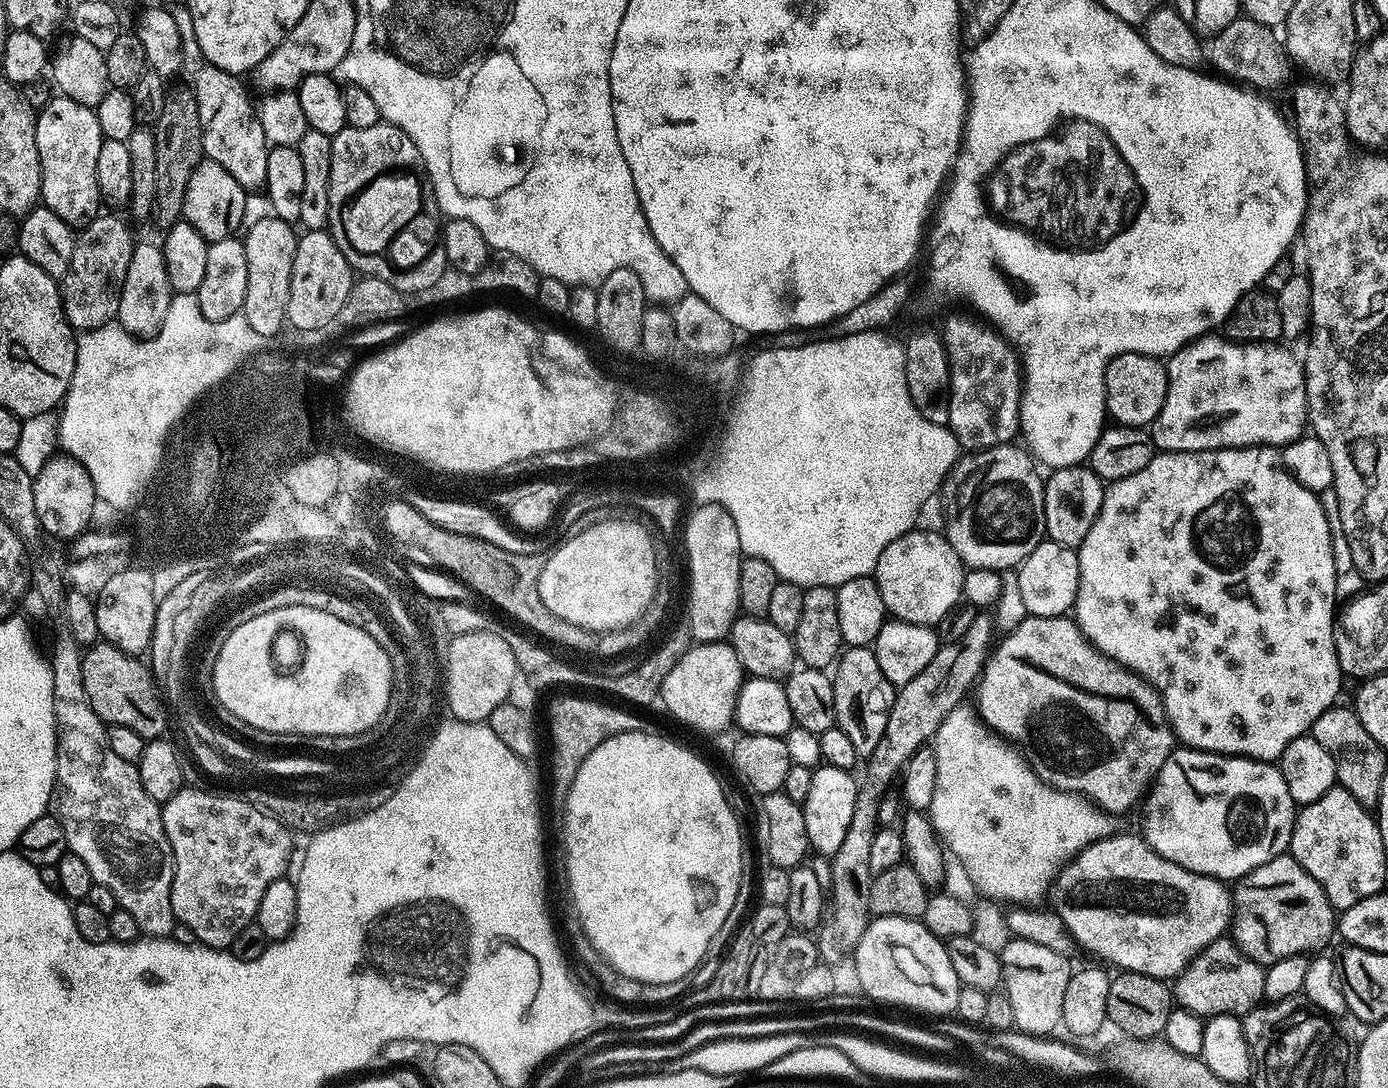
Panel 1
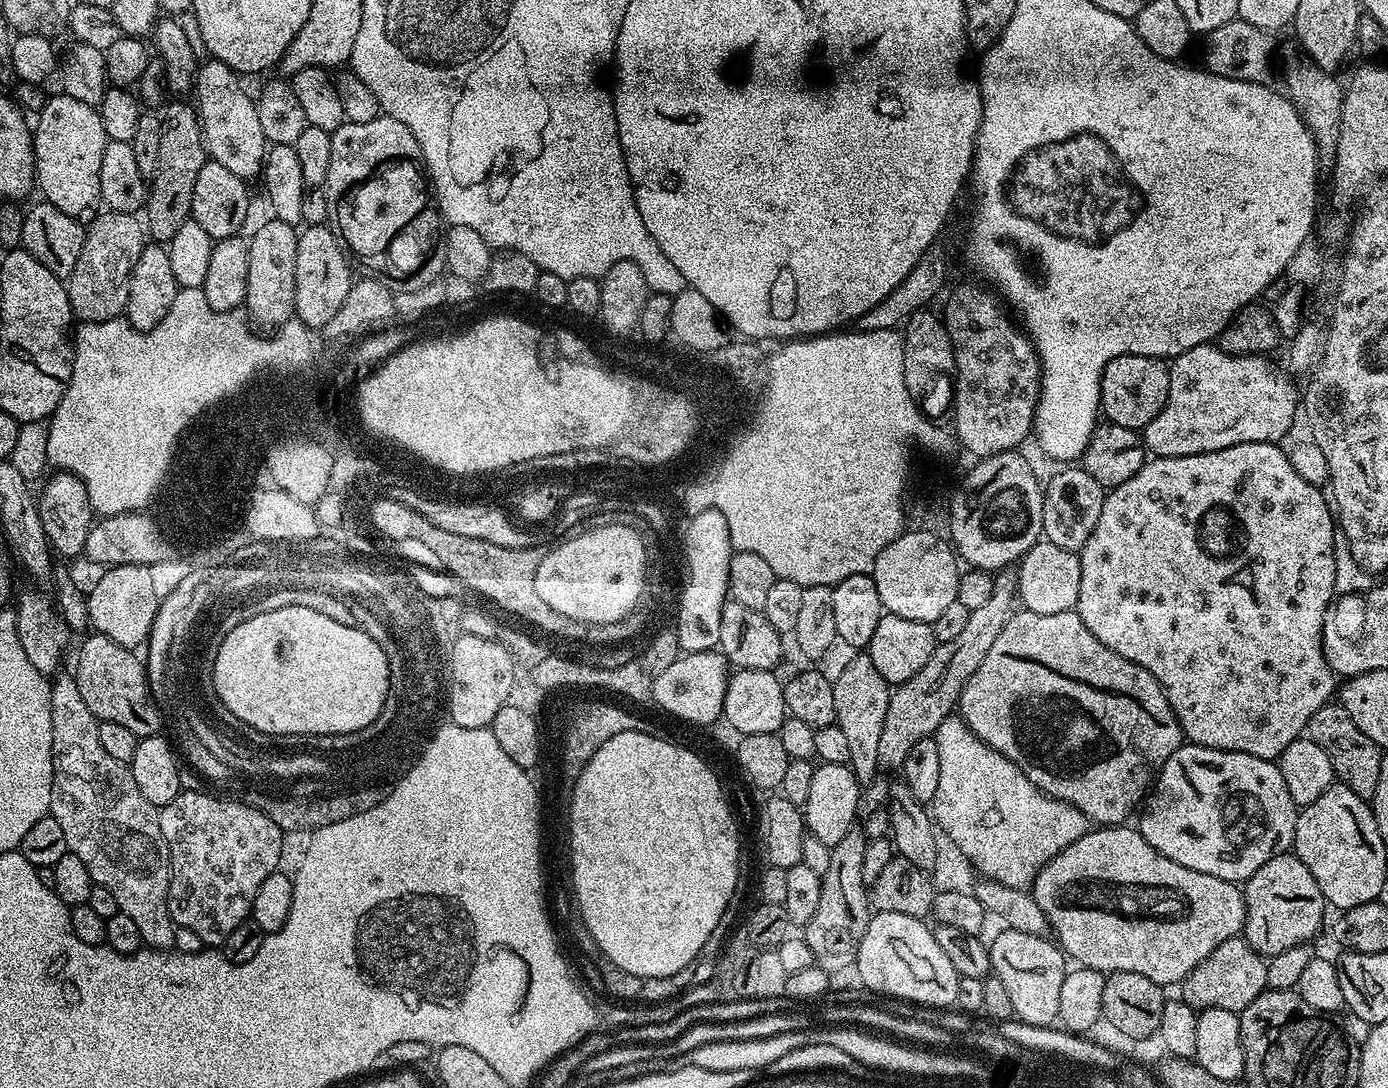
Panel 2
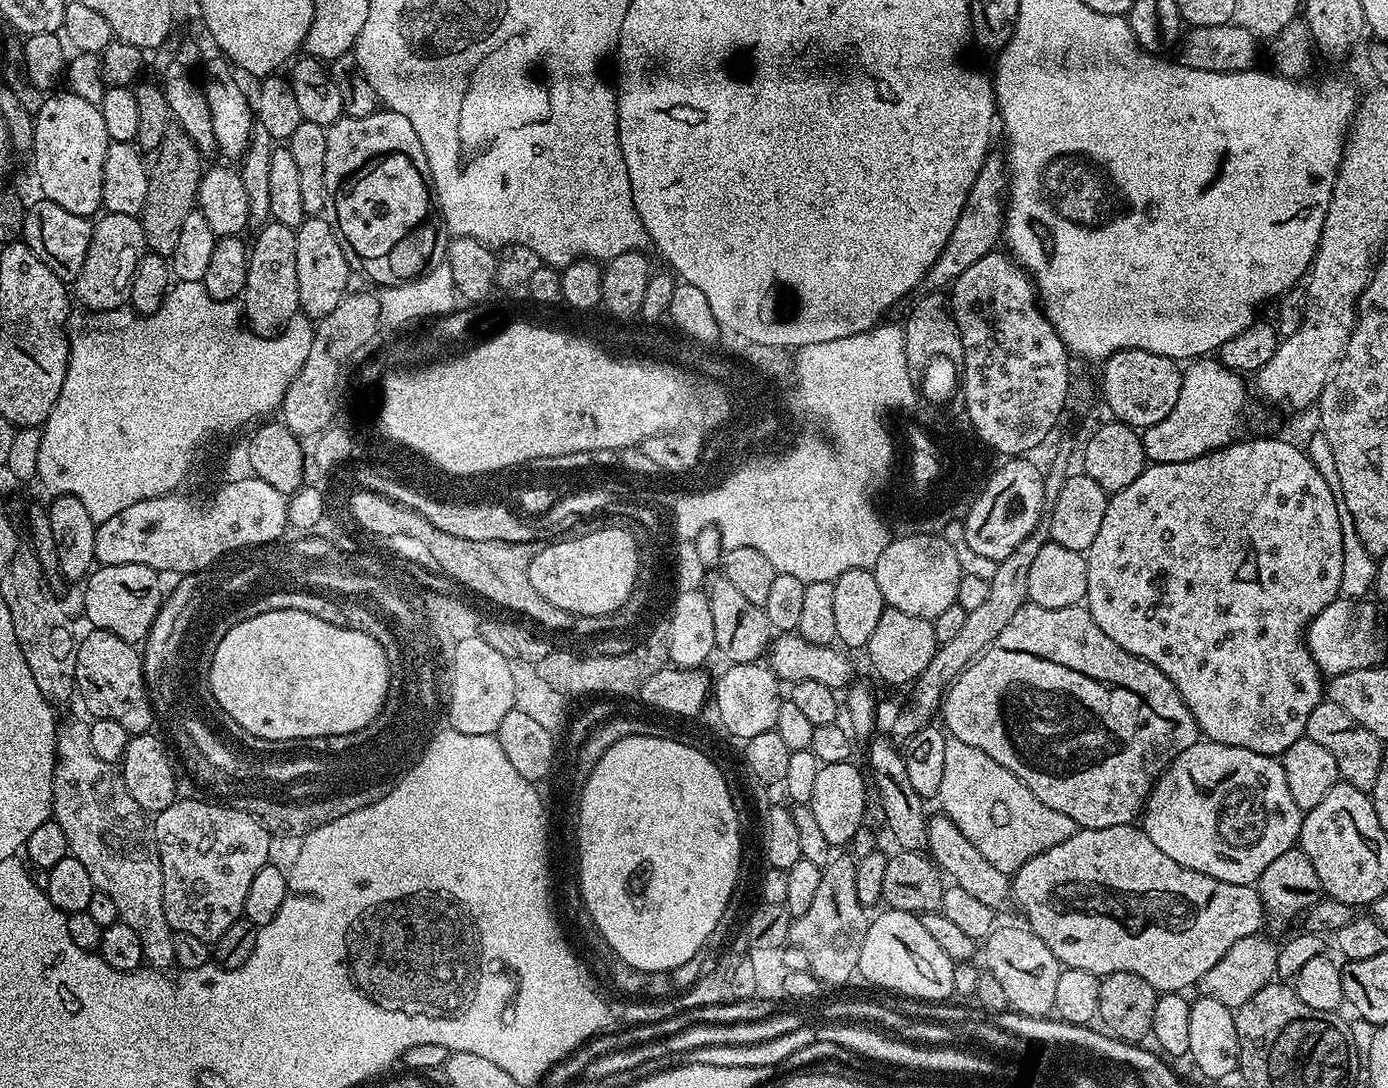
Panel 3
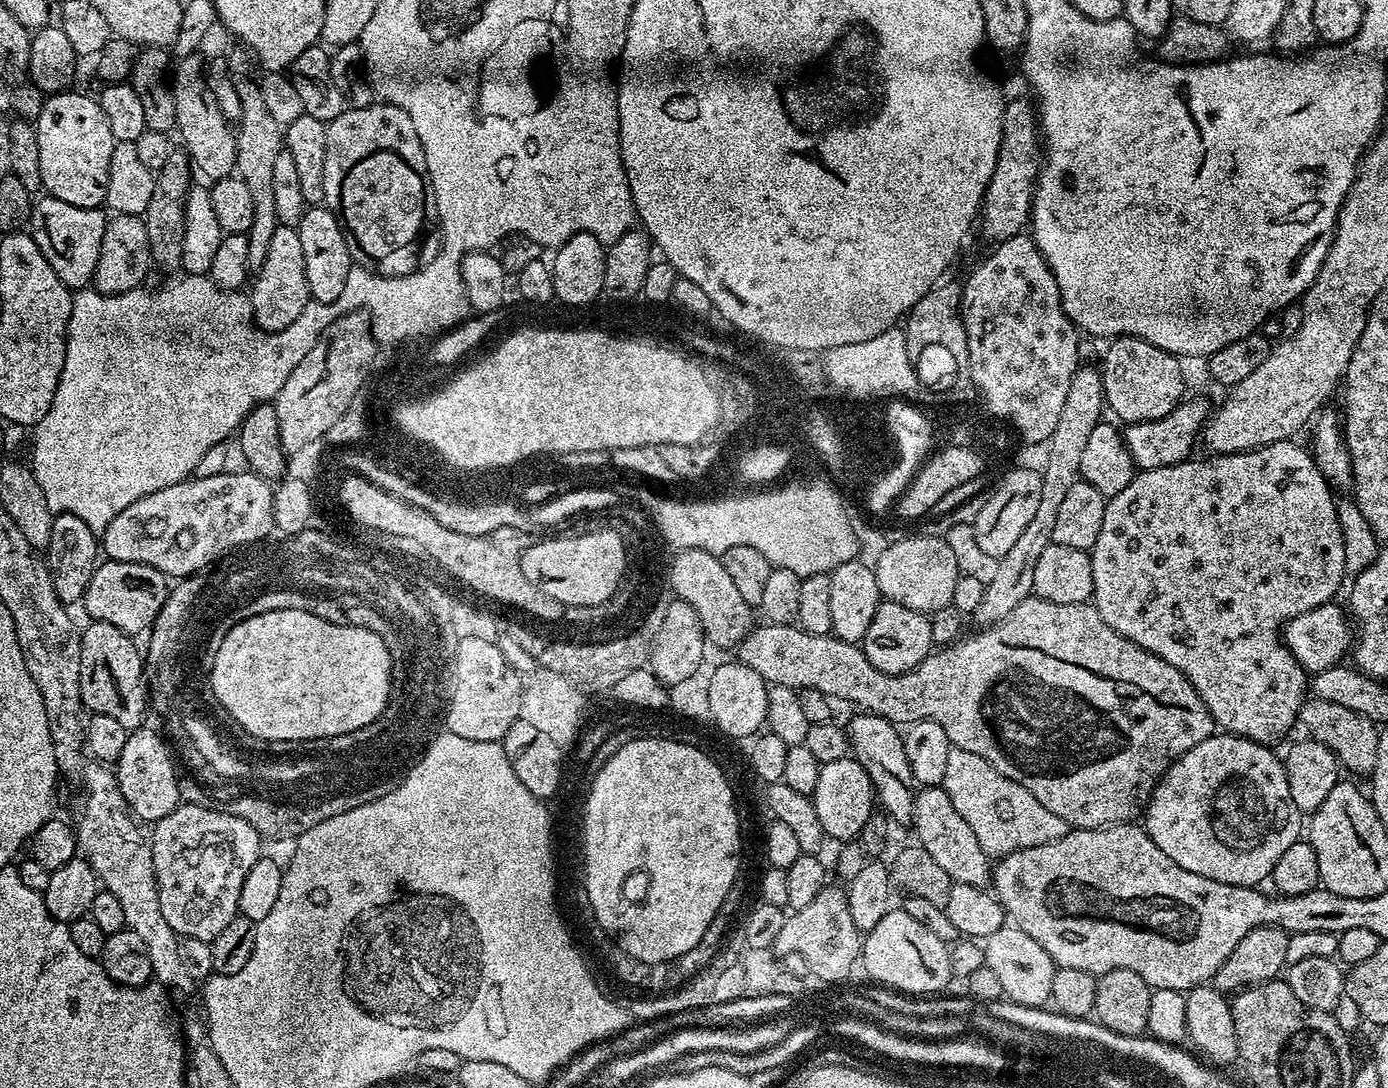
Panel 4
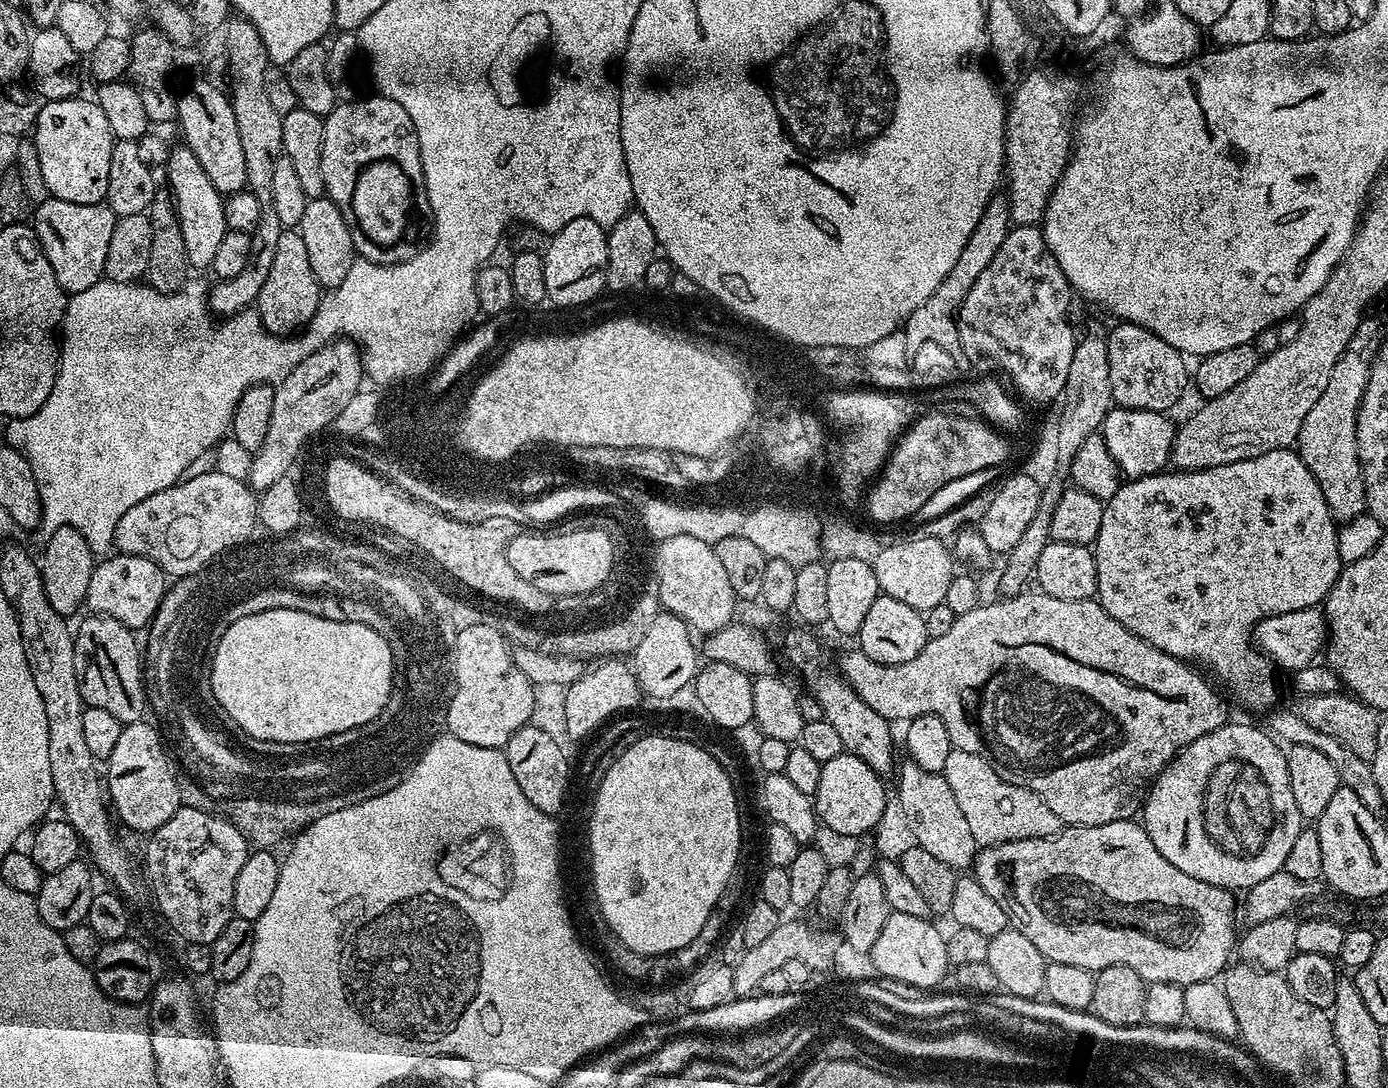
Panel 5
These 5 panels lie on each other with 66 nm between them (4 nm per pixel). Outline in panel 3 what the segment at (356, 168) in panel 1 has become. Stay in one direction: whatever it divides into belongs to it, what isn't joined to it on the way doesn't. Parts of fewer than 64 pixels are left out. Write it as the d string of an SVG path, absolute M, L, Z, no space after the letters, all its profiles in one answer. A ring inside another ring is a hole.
M377 110L365 116L346 116L335 120L326 128L326 194L329 196L336 186L336 182L358 166L368 154L384 150L384 148L400 148L408 152L416 160L426 160L426 150L422 150L422 142L418 142L418 134L414 134L414 126L402 114Z

